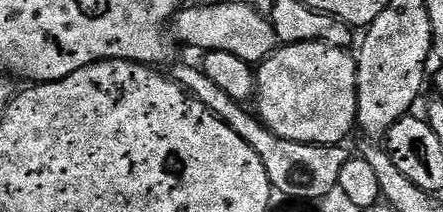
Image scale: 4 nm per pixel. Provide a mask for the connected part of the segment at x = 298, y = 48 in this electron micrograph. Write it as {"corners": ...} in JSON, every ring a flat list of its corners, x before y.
{"corners":[[317,42,279,46,267,60,257,65,256,75,257,115,280,138,301,144,341,145,342,139,350,131,355,131,358,122,358,62,347,49]]}

